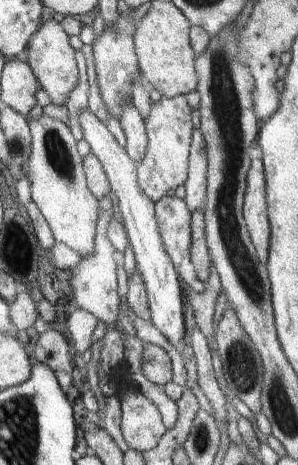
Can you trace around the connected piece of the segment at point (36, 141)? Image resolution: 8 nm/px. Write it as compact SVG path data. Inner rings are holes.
M44 114L36 119L27 119L27 123L31 155L24 169L31 185L31 199L47 220L56 241L79 253L82 259L87 259L95 249L99 202L88 188L83 158L77 150L75 137L63 121Z

